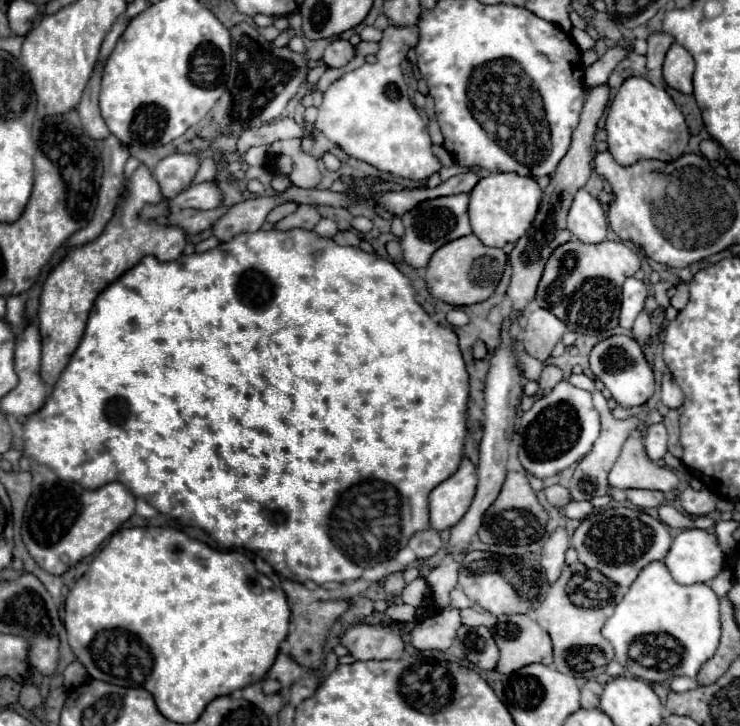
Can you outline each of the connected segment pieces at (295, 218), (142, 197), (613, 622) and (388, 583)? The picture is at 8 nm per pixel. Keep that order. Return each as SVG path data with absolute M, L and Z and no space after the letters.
M299 205L297 211L285 219L281 219L275 229L277 231L291 231L291 229L305 229L305 231L313 231L313 205Z
M139 167L127 181L127 199L117 205L117 211L101 237L79 249L71 249L65 259L55 265L43 285L41 303L37 313L39 333L41 333L41 379L53 387L61 371L67 367L73 351L77 349L81 335L85 331L87 315L97 299L97 295L123 273L135 267L143 257L151 255L159 261L175 261L185 247L185 233L179 227L169 227L159 221L141 221L137 213L147 203L159 203L163 199L157 181L147 167Z
M663 561L649 563L629 587L615 613L603 627L605 639L615 649L623 669L649 683L669 683L673 677L695 679L701 665L709 661L719 645L719 599L705 583L679 585Z
M391 573L385 579L385 585L383 585L383 589L385 589L385 593L389 597L399 597L401 591L403 591L403 587L405 587L405 583L403 583L403 575L401 573Z

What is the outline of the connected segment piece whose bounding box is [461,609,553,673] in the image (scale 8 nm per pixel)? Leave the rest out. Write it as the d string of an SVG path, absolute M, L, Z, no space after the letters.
M461 609L461 623L463 625L485 625L489 631L493 631L493 637L497 641L497 647L501 651L497 671L499 673L513 673L529 663L545 663L553 665L553 651L551 651L551 639L545 629L541 629L535 621L531 621L527 615L513 615L513 617L495 617L489 613L479 613L471 609Z

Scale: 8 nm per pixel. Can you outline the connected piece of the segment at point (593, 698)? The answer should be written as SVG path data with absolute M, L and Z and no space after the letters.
M593 679L587 681L581 687L581 707L585 707L585 709L597 709L599 707L601 691L603 691L603 685L601 683L597 683Z

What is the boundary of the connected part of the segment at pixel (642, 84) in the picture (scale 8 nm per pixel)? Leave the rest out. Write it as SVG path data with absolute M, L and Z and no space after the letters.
M629 77L623 81L609 105L605 129L609 153L623 167L629 167L641 159L657 159L669 163L685 153L689 141L685 117L673 103L671 95L663 87L657 89L643 77Z

